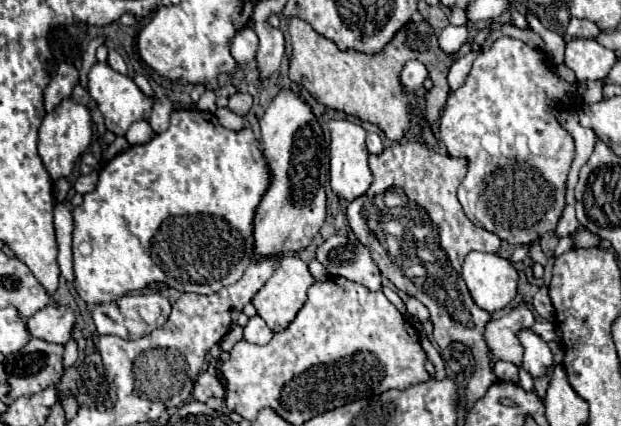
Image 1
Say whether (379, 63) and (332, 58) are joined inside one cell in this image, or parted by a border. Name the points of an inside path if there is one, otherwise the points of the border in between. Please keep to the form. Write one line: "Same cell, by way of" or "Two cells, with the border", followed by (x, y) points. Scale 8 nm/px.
Same cell, by way of (333, 58)

